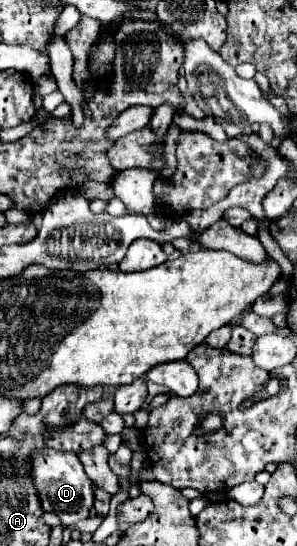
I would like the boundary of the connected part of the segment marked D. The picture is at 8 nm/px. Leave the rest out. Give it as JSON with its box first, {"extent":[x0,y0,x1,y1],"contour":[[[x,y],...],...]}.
{"extent":[32,449,94,525],"contour":[[[56,449],[36,451],[36,455],[32,455],[32,481],[38,491],[42,509],[56,513],[64,525],[72,525],[90,515],[94,503],[94,491],[90,489],[90,479],[84,473],[84,467],[76,455]]]}

